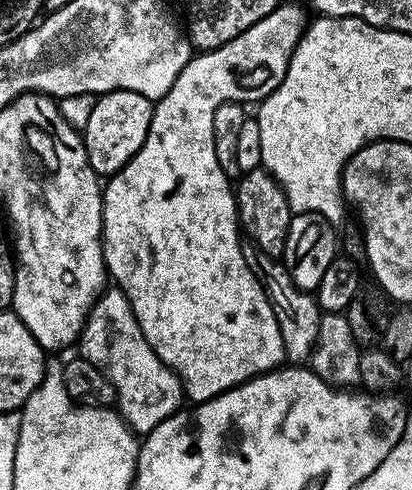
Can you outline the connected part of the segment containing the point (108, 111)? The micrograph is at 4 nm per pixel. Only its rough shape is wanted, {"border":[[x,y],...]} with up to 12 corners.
{"border":[[107,91],[82,129],[88,163],[118,173],[150,133],[153,100]]}

